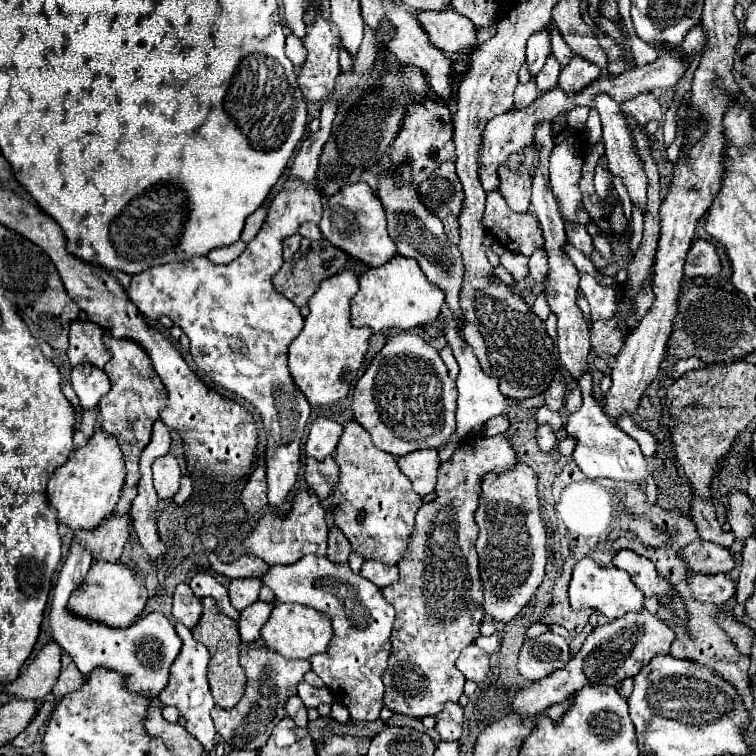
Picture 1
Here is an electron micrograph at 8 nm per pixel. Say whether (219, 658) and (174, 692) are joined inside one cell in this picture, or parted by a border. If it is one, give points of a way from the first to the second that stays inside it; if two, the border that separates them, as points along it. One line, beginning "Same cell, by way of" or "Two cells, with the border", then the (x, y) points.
Two cells, with the border (191, 629), (193, 637), (200, 644), (204, 644), (210, 653), (207, 679), (216, 708)

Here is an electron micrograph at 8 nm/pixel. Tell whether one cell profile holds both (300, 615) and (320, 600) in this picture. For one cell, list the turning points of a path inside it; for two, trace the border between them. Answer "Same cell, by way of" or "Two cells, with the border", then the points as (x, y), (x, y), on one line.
Two cells, with the border (279, 601), (303, 604), (325, 614), (325, 617), (330, 619), (333, 629), (333, 638), (330, 643)

